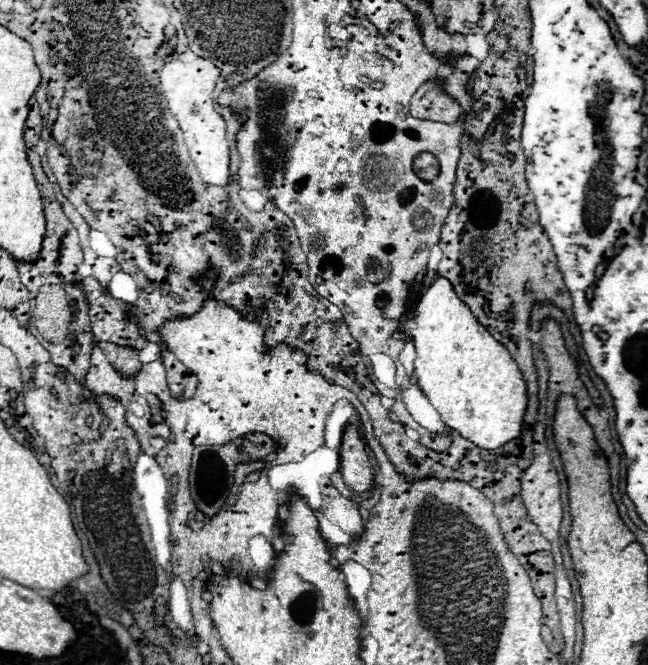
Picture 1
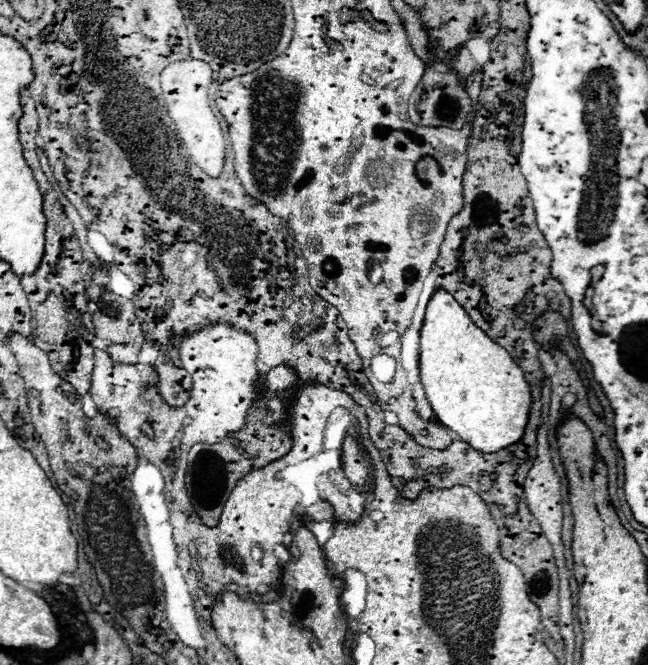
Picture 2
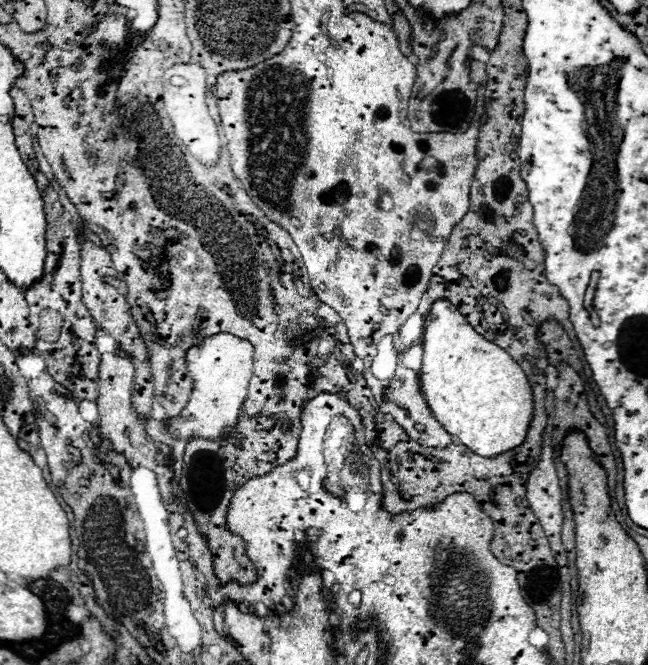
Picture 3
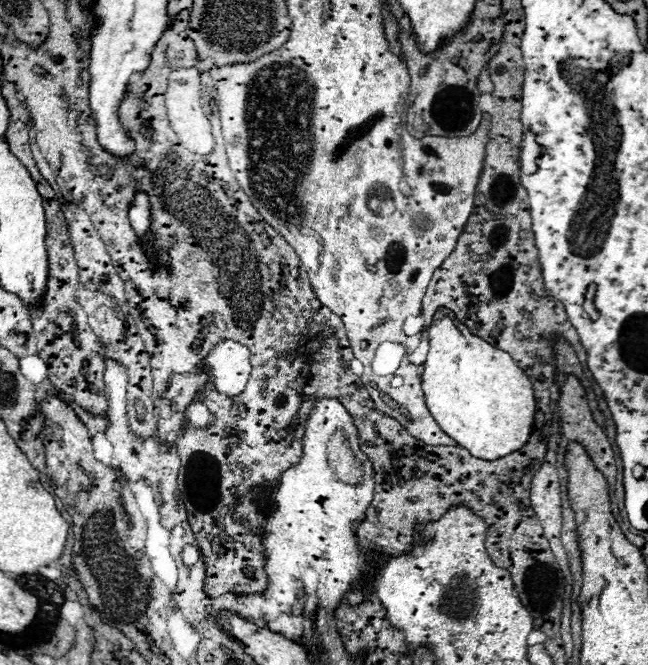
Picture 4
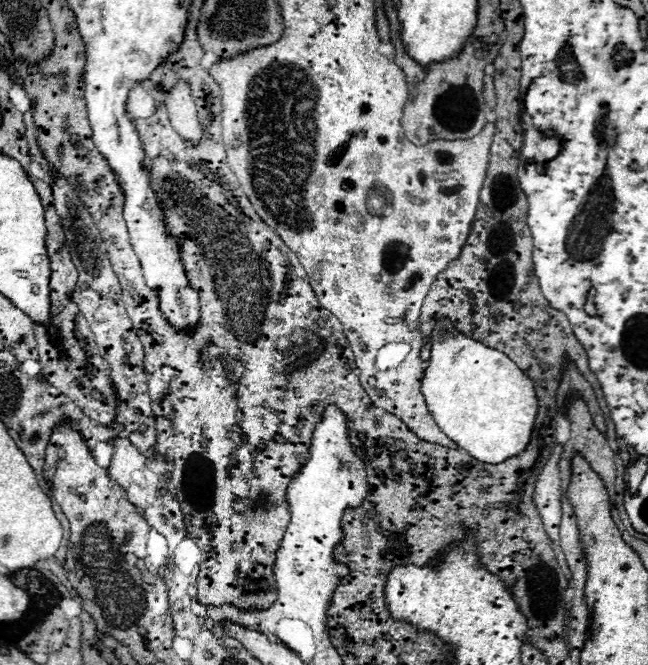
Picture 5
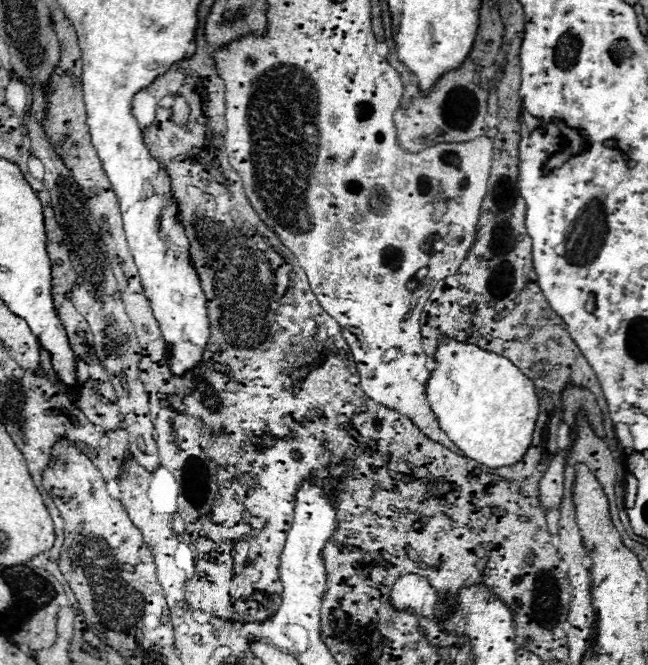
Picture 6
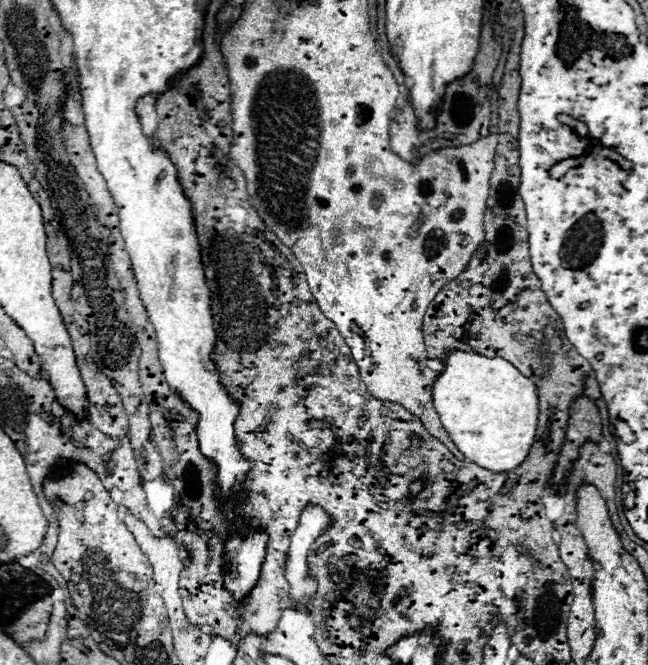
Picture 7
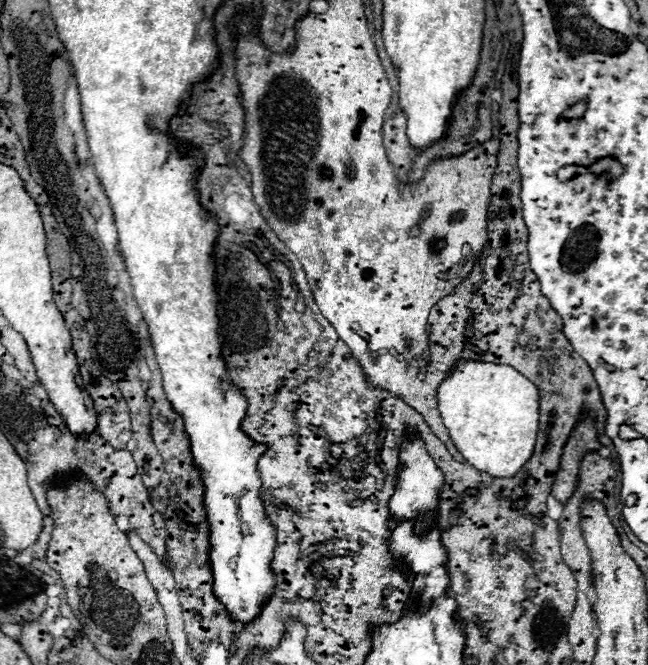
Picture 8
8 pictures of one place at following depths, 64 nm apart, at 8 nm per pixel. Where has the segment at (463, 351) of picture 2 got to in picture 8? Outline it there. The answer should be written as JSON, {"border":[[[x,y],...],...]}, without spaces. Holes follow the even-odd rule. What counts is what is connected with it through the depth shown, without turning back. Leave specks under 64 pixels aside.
{"border":[[[460,360],[438,388],[440,414],[464,460],[494,478],[510,478],[532,458],[538,434],[538,388],[504,364]]]}

